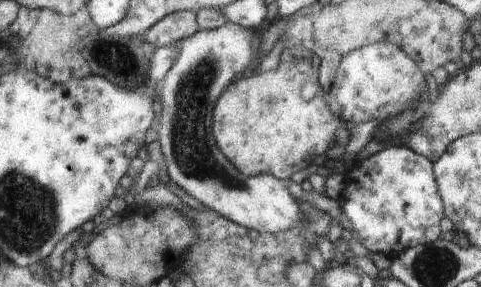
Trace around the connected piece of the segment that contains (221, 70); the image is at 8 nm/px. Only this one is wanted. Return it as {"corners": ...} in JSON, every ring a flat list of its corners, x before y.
{"corners":[[227,22,220,28,199,31,190,37,180,39,176,43,176,49,180,51,179,59,172,65,171,72,159,86,158,98,162,101,162,111,160,111,160,119,158,119,160,129,156,129,156,131,160,135,160,139,157,141,160,141,160,145,162,145,161,155,166,163,166,173,176,186,229,221,259,233,276,234,291,230,292,225,300,219,298,205,292,199,292,195,288,193,284,180,268,173,243,176,231,162,227,162,223,151,219,149,218,143,215,141,212,129,216,101,227,92,228,85,240,80,240,77,245,75,244,71,252,65,252,61,257,59,258,35,256,35,256,31,258,29,244,29,243,26,236,25,236,23]]}

